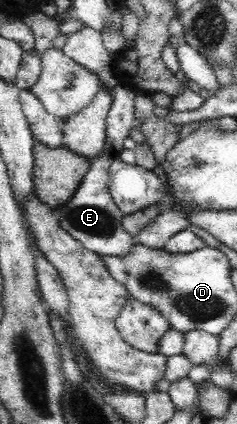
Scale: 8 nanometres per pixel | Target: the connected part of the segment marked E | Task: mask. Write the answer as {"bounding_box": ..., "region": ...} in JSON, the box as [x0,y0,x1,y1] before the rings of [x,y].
{"bounding_box":[53,83,139,256],"region":[[[117,83],[106,118],[104,145],[97,155],[90,158],[89,171],[77,186],[77,190],[71,194],[71,198],[63,203],[63,206],[59,206],[53,211],[53,216],[57,219],[61,229],[84,245],[87,250],[92,250],[98,255],[121,256],[121,254],[131,252],[135,243],[135,238],[120,226],[123,214],[113,202],[108,184],[111,177],[110,168],[117,162],[117,158],[124,148],[124,140],[130,134],[131,126],[136,124],[134,103],[138,94],[139,92],[135,88]]]}

